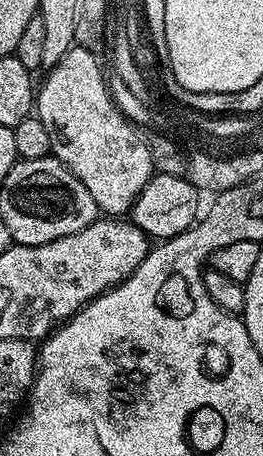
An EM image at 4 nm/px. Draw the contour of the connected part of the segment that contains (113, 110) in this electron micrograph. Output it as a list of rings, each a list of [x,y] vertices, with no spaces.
[[[72,48],[56,66],[46,71],[47,79],[43,82],[43,87],[37,90],[37,117],[41,120],[41,124],[45,124],[45,128],[49,131],[49,144],[51,145],[51,154],[59,159],[61,165],[69,168],[73,172],[73,176],[77,176],[77,180],[81,180],[81,184],[85,184],[85,188],[89,188],[89,193],[93,195],[93,200],[97,200],[100,211],[107,216],[123,216],[130,211],[131,206],[137,200],[137,196],[141,192],[141,188],[145,188],[145,184],[153,176],[153,167],[151,165],[151,153],[147,147],[146,141],[141,137],[140,131],[125,117],[124,111],[116,105],[111,97],[111,91],[108,89],[108,79],[103,76],[103,70],[99,67],[99,62],[94,53],[89,50],[80,50]]]

